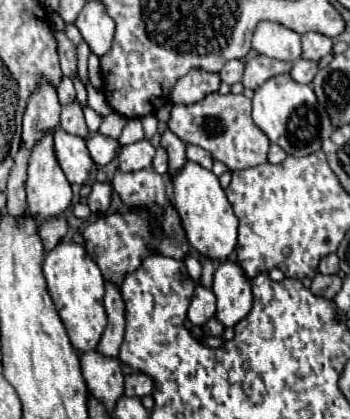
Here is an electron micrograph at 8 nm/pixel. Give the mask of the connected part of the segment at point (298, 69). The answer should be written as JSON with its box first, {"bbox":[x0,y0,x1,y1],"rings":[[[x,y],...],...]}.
{"bbox":[291,60,319,84],"rings":[[[297,60],[297,62],[293,64],[293,68],[291,68],[291,76],[293,76],[295,82],[311,84],[313,76],[317,74],[317,70],[319,70],[317,62],[313,62],[313,60]]]}

